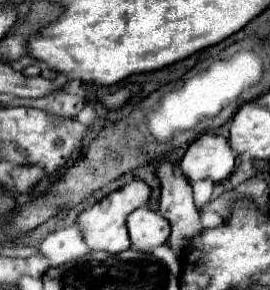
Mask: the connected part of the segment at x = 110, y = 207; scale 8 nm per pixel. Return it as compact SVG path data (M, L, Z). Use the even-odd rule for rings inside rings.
M132 181L126 187L122 187L122 191L114 191L108 197L104 197L102 201L98 201L96 205L84 209L76 219L76 225L82 231L84 243L92 251L112 251L112 253L126 251L130 247L130 237L128 237L128 229L126 229L126 217L134 209L144 207L148 197L150 197L150 187L144 181Z

